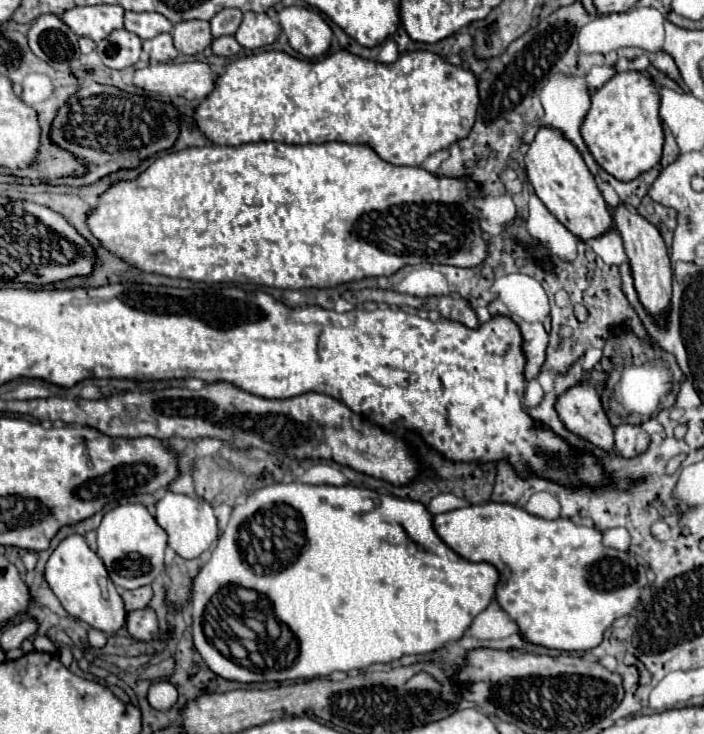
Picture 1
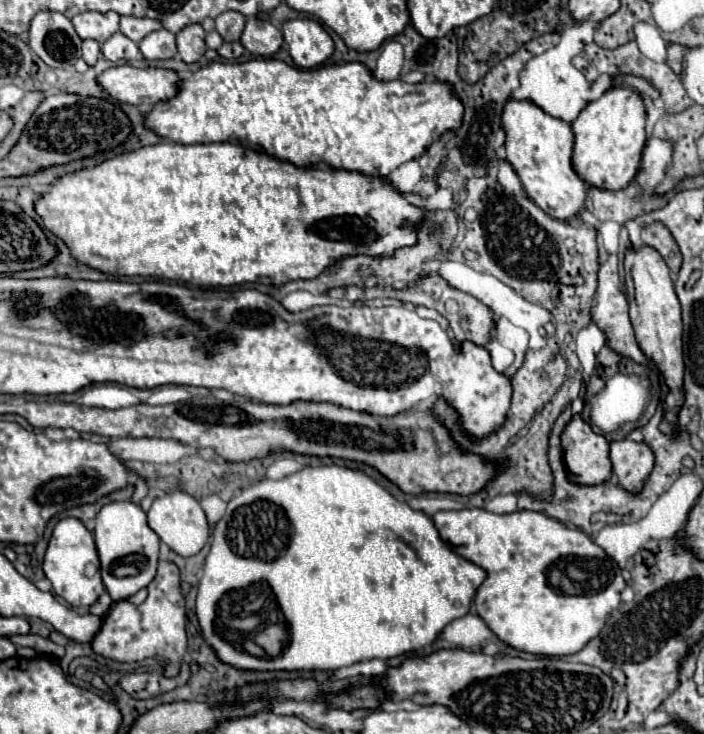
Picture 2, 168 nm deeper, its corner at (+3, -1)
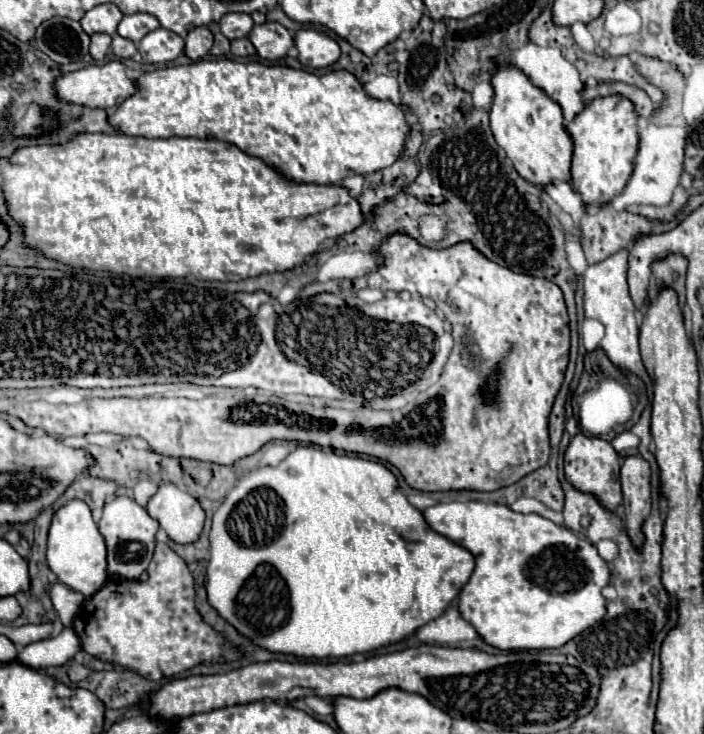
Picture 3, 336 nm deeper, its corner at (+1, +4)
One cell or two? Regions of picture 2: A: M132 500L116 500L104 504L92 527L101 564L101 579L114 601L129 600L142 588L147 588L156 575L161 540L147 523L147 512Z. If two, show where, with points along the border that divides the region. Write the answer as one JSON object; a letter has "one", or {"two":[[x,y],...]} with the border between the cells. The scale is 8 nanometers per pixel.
{"A":"one"}

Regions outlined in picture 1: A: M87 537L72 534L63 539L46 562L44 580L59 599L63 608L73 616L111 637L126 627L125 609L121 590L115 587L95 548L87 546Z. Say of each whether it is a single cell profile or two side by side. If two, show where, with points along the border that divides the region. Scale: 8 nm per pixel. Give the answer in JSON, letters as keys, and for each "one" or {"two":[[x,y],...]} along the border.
{"A":"one"}

